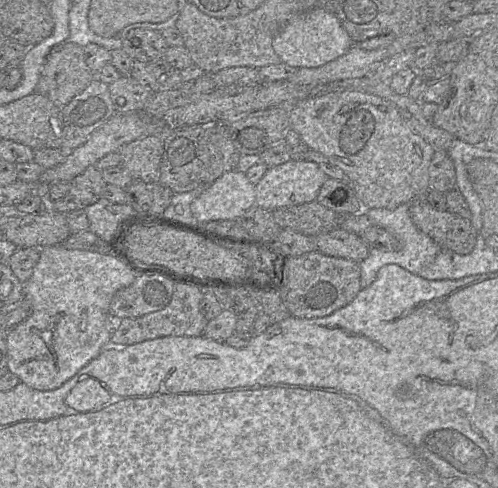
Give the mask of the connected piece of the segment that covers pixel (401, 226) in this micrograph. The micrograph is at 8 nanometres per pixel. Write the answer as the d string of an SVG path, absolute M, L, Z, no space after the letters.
M404 203L394 209L371 208L366 210L372 226L378 226L386 229L402 243L402 249L399 251L382 251L377 248L370 248L368 256L360 264L360 285L367 288L376 279L377 273L381 267L387 264L397 264L405 270L417 275L425 267L430 265L441 251L440 246L429 236L422 233L412 222L409 214L411 203Z

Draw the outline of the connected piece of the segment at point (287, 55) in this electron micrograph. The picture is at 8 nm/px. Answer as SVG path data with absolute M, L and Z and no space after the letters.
M321 8L293 16L273 41L273 49L282 63L297 69L321 67L345 54L352 45L336 13Z

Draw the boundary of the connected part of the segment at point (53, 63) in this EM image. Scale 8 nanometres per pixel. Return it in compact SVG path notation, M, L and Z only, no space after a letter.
M67 40L47 55L35 92L63 107L94 78L85 60L84 47Z

